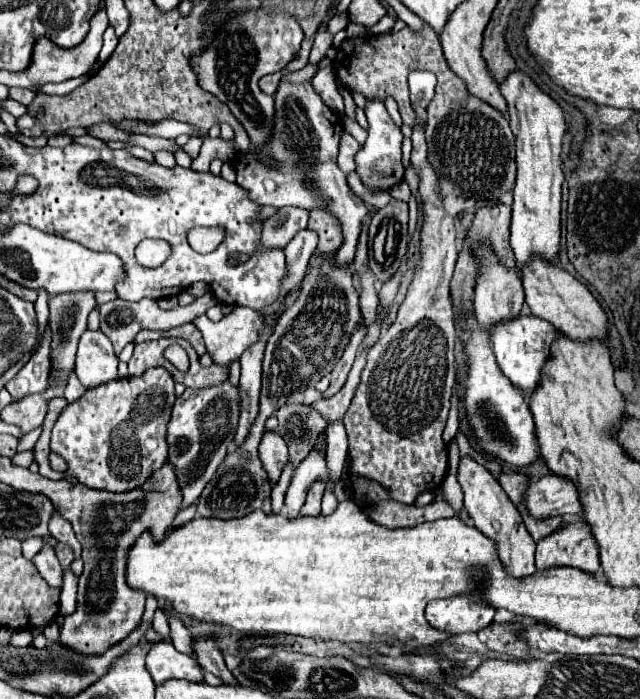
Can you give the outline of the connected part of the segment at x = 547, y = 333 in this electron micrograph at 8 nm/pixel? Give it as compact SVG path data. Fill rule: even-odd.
M520 314L510 320L502 320L490 328L490 340L492 350L496 354L498 366L524 392L532 392L538 386L538 376L542 370L542 364L546 362L546 356L550 354L550 344L556 336L556 328L550 326L546 320L532 316L532 314Z

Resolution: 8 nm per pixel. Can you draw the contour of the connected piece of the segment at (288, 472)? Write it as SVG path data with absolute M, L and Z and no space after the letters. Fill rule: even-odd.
M288 464L288 466L284 468L282 476L280 476L278 486L274 486L274 490L271 491L272 513L274 514L280 514L280 512L282 512L282 506L284 506L284 492L286 492L286 488L288 488L288 484L290 484L292 472L294 472L294 470L292 470L292 464Z

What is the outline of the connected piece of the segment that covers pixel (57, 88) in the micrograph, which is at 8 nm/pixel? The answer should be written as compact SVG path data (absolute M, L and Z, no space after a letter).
M80 76L79 78L70 79L62 83L46 84L40 88L39 92L42 92L43 94L48 94L48 95L63 96L72 92L72 90L84 84L84 82L86 82L85 78L81 78Z

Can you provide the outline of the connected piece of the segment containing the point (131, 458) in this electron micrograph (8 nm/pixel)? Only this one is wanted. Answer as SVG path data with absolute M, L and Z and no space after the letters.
M152 368L138 378L120 378L114 384L102 384L102 388L86 390L80 400L68 404L68 408L64 408L58 416L52 428L50 450L58 452L66 460L68 474L76 476L80 484L88 488L108 492L140 488L166 462L166 424L170 422L174 400L174 380L170 380L170 374L162 368Z

